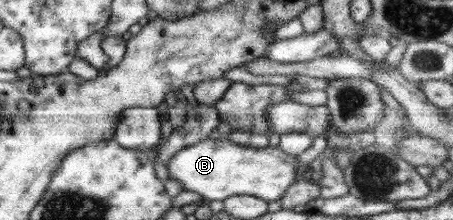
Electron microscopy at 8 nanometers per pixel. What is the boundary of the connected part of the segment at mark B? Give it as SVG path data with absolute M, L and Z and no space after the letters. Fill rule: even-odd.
M228 138L205 139L199 144L183 148L175 153L165 166L169 180L177 180L183 190L202 196L205 203L237 195L253 195L267 202L279 200L283 193L296 182L297 156L283 152L279 146L251 148L233 144Z

